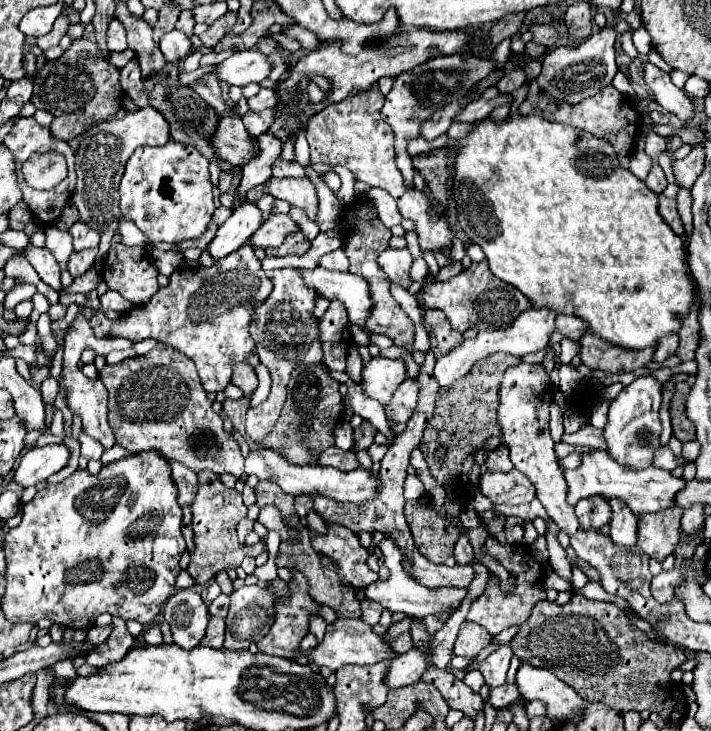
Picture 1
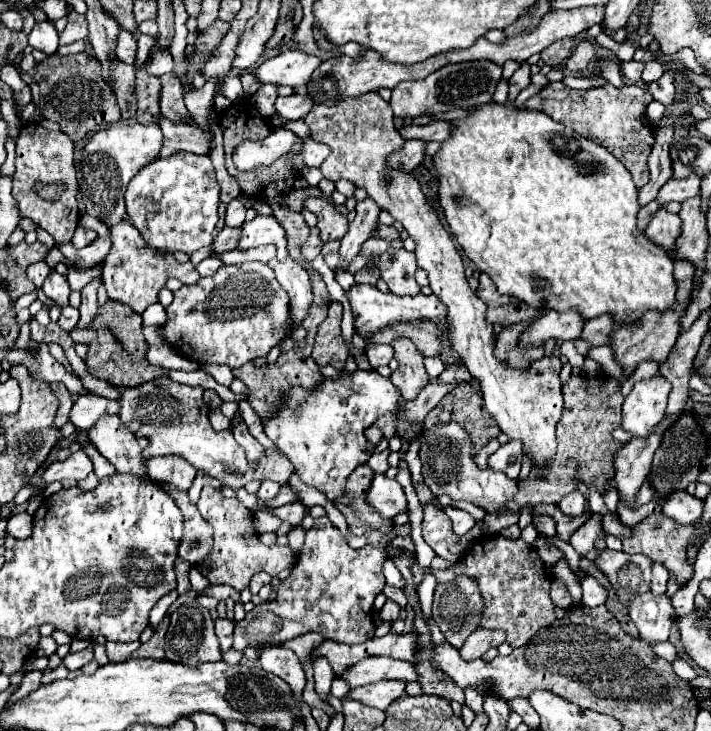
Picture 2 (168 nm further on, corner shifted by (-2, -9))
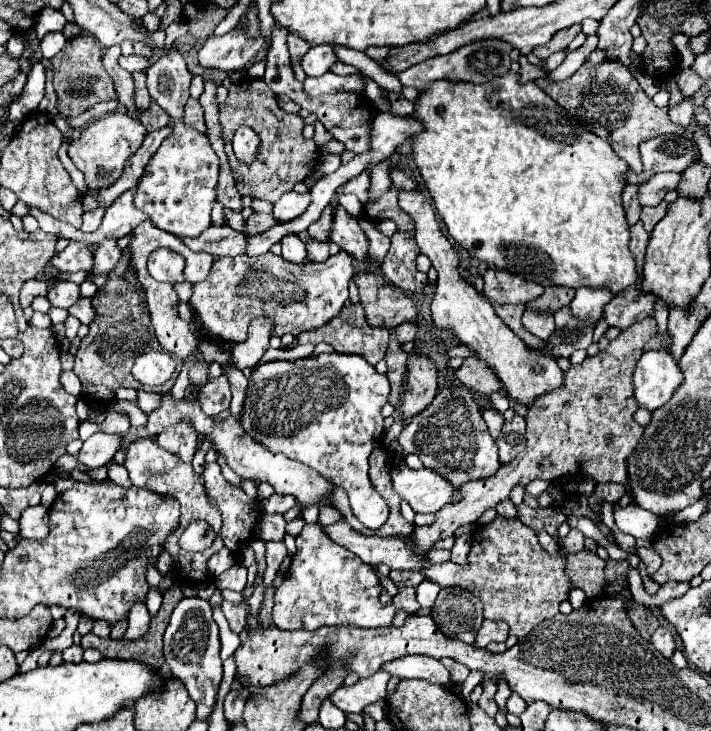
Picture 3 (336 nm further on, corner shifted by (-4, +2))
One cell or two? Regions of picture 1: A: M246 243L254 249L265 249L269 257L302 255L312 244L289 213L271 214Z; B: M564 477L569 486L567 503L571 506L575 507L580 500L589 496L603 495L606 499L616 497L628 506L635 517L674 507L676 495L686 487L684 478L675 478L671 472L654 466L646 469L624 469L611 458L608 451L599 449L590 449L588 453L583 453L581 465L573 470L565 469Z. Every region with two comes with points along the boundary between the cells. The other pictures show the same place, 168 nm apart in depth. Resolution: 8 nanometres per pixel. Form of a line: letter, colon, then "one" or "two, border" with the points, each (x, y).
A: two, border (298, 229), (291, 232), (279, 245), (265, 249)
B: one

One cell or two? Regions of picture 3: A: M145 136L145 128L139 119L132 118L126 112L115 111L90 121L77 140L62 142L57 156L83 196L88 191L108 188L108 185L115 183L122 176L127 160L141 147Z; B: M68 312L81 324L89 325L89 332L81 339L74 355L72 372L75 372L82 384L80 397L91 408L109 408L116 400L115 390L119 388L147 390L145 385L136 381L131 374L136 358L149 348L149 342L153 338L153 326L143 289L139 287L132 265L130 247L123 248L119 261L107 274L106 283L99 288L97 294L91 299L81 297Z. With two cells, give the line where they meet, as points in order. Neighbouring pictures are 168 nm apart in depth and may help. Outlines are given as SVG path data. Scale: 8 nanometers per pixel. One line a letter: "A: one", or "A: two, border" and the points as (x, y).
A: two, border (72, 141), (66, 153), (72, 163), (82, 173), (88, 190)
B: two, border (91, 299), (95, 314), (87, 324)

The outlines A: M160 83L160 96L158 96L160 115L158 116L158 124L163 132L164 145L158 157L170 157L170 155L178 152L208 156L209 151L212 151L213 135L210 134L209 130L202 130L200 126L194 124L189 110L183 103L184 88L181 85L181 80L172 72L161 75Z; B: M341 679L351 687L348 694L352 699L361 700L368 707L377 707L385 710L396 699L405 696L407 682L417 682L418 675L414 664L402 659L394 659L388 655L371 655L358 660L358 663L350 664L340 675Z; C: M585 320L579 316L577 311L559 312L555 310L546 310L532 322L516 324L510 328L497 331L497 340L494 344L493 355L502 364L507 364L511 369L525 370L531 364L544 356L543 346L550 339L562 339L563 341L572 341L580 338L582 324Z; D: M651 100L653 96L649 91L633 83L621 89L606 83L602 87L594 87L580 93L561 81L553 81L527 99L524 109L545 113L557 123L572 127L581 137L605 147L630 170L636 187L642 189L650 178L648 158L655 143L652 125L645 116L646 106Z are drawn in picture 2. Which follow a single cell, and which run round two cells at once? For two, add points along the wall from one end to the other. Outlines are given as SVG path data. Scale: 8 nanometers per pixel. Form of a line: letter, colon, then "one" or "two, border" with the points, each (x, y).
A: two, border (160, 114), (162, 113), (175, 122), (181, 121), (193, 124)
B: two, border (406, 682), (403, 679), (385, 678), (356, 686), (351, 690)
C: two, border (530, 322), (517, 334), (516, 345), (519, 349), (523, 350), (536, 347), (542, 348)
D: one

